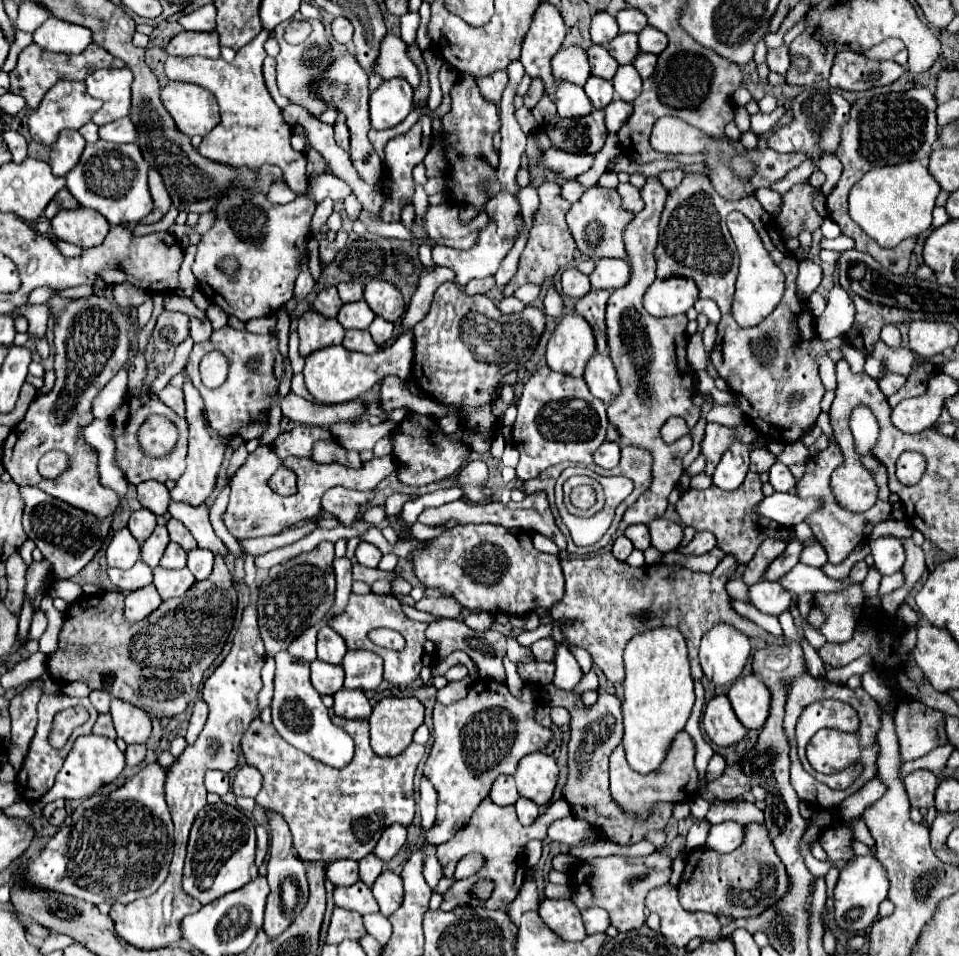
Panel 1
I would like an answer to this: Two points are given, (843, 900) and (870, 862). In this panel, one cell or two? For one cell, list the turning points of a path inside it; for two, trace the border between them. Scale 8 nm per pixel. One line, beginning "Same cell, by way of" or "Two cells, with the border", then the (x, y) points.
Same cell, by way of (860, 871)

